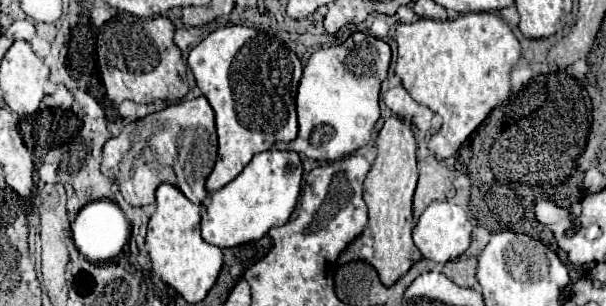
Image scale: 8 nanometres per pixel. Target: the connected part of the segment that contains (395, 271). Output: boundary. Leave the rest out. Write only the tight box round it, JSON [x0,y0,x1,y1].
[339,117,421,285]

